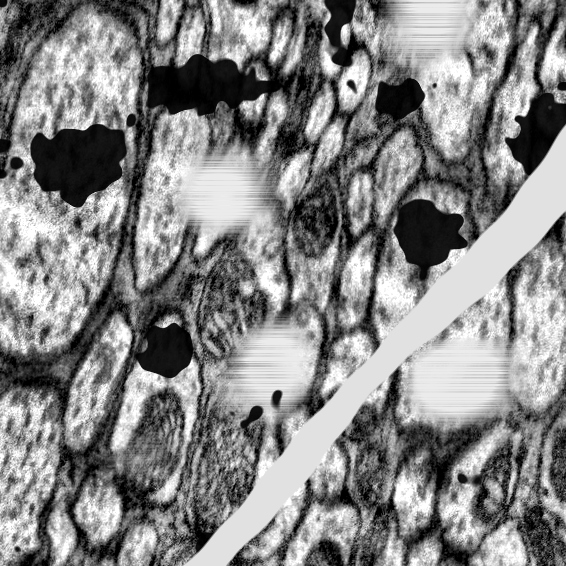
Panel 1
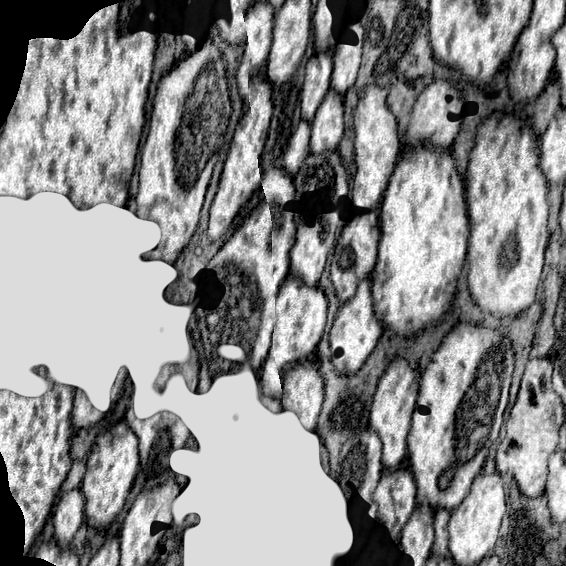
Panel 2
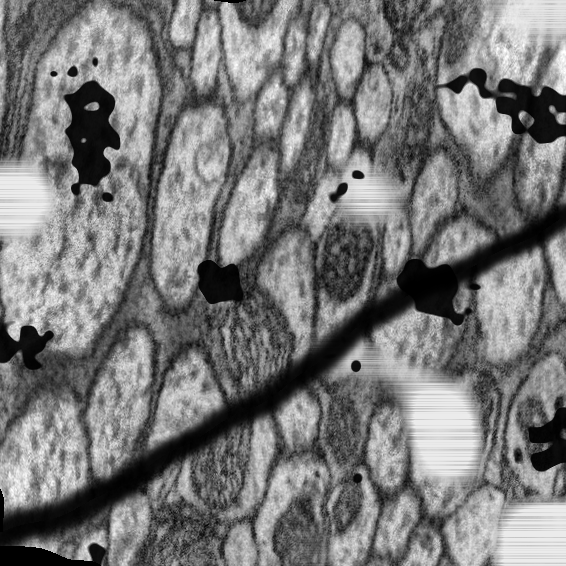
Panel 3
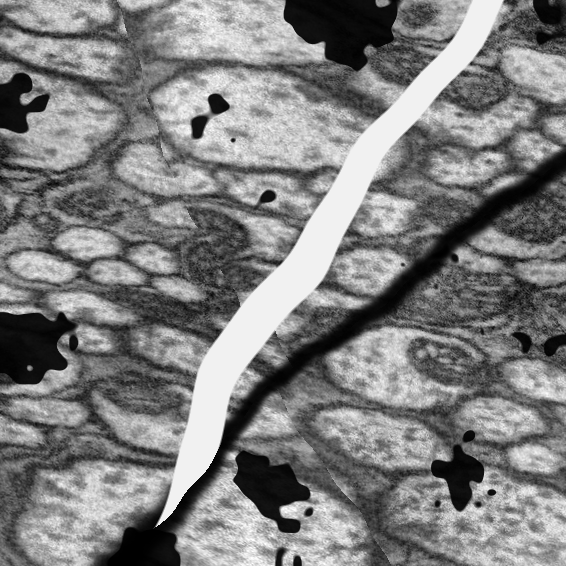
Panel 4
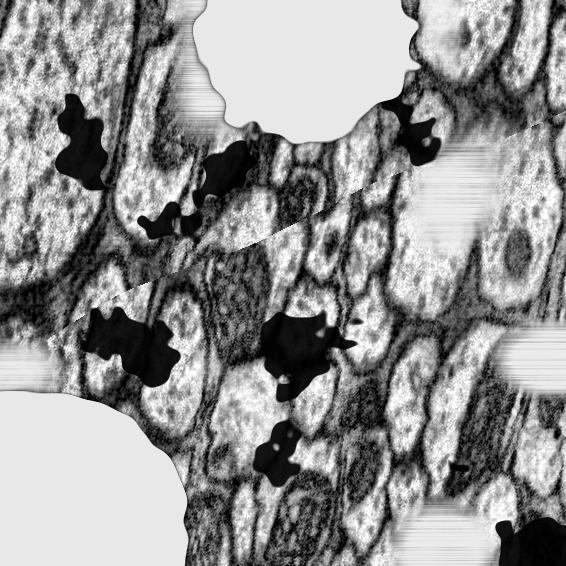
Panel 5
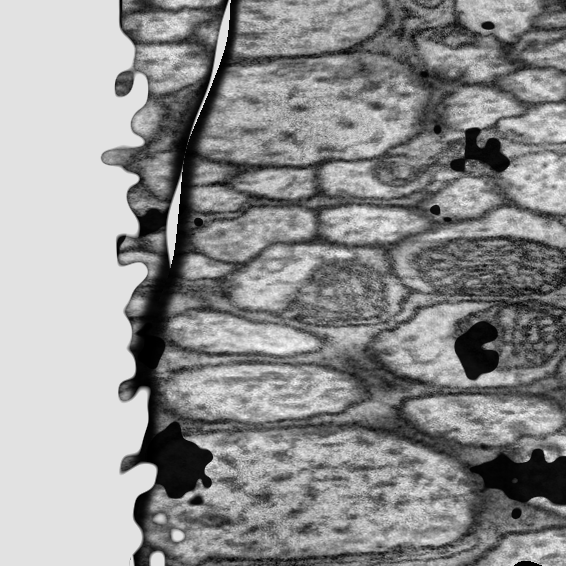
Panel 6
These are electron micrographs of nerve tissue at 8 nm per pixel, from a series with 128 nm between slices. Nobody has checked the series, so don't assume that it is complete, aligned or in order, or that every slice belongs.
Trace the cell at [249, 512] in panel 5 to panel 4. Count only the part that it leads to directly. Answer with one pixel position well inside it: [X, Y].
[541, 273]

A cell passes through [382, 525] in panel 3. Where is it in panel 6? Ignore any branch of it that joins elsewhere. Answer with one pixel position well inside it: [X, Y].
[533, 84]

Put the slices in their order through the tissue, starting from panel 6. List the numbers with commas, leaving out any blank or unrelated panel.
6, 1, 3, 4, 2, 5

